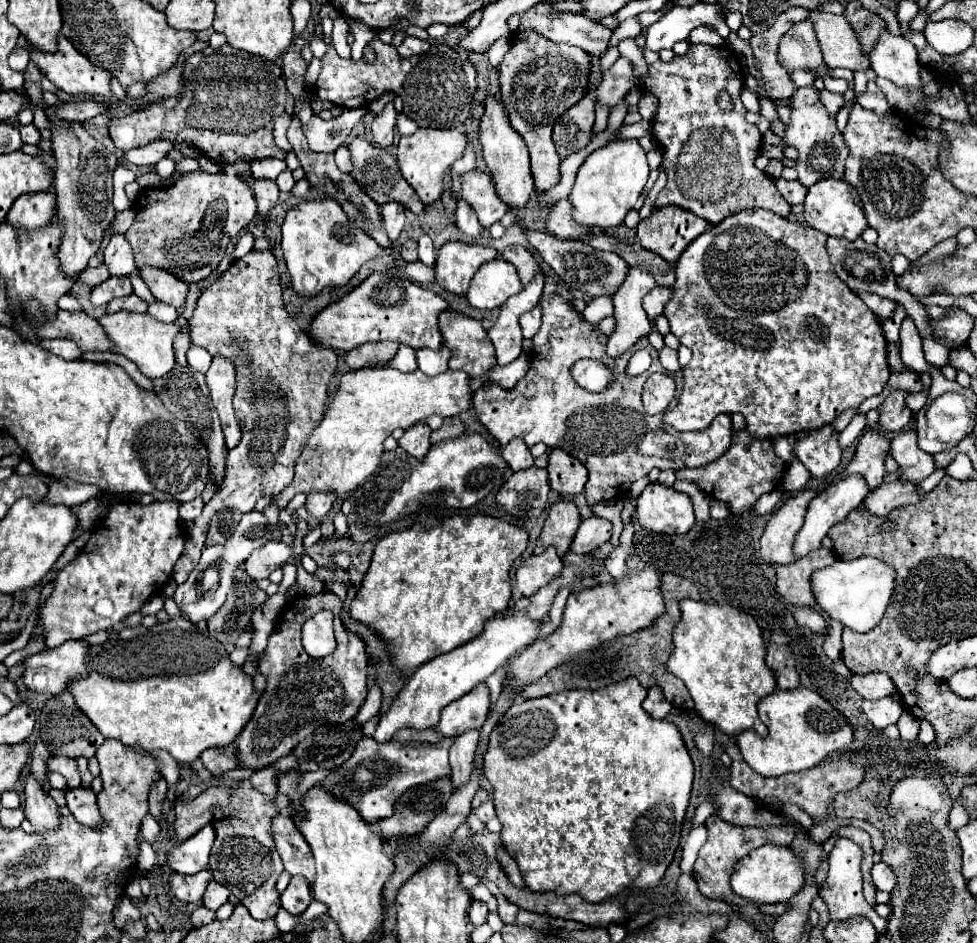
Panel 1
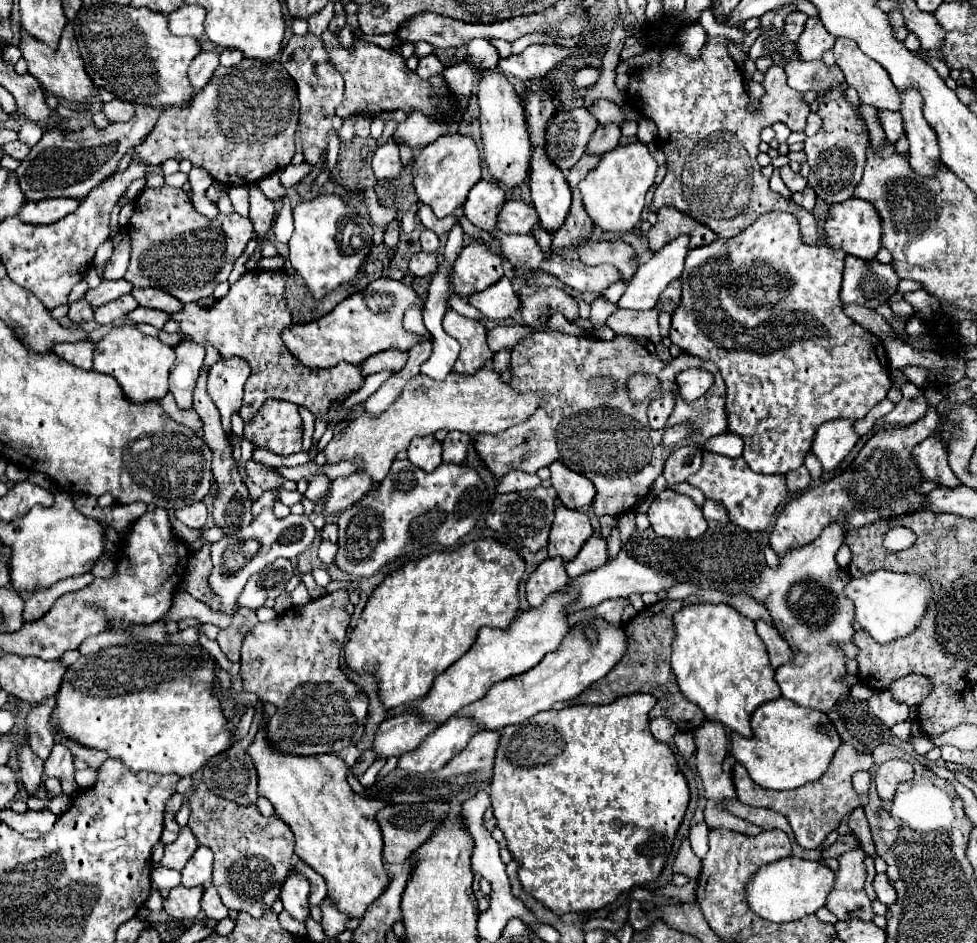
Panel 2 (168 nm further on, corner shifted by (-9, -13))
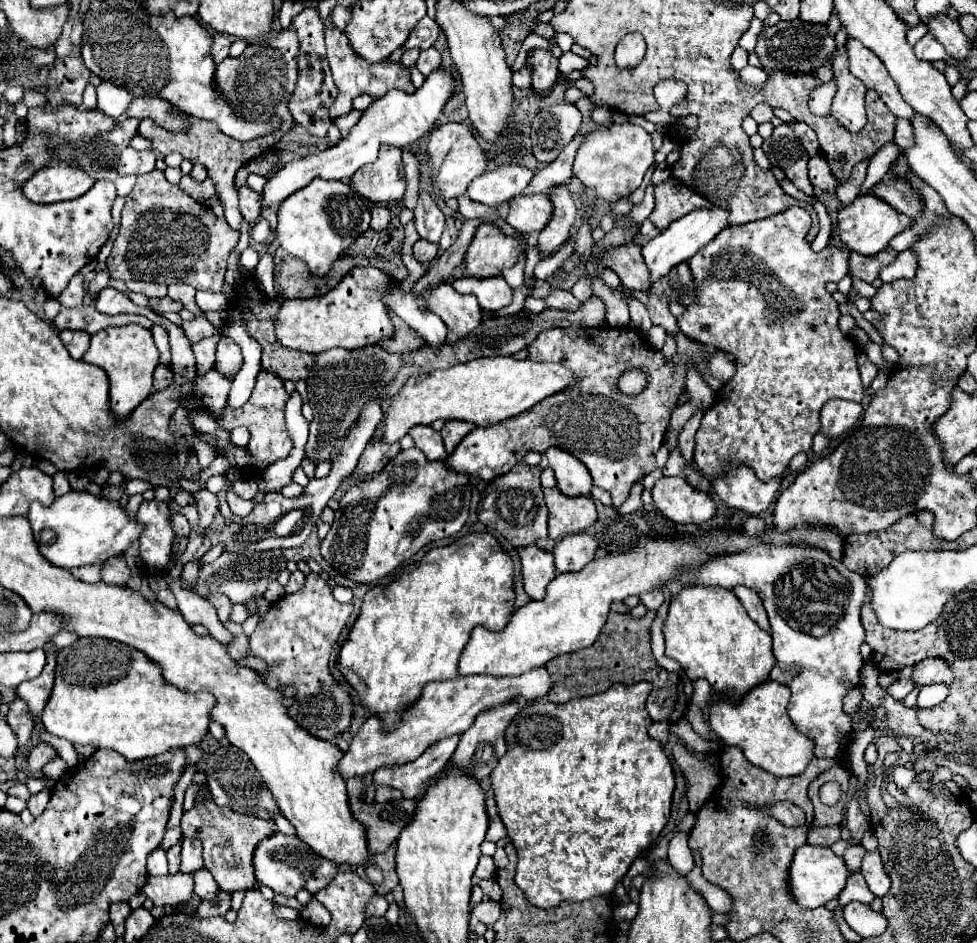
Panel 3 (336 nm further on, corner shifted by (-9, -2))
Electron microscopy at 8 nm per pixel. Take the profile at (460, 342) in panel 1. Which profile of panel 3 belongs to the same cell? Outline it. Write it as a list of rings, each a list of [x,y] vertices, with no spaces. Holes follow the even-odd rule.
[[[439,283],[423,295],[427,309],[443,319],[447,325],[447,343],[475,331],[481,323],[481,307],[475,295],[461,295],[451,283]]]

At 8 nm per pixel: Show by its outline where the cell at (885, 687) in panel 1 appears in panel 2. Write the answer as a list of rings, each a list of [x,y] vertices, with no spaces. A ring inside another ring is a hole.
[[[903,676],[889,686],[895,702],[905,702],[907,706],[917,706],[931,690],[931,682],[923,676]]]

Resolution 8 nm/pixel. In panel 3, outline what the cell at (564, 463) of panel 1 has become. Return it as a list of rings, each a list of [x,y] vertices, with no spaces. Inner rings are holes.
[[[549,447],[547,451],[549,457],[549,465],[555,471],[557,477],[557,487],[561,493],[569,495],[569,497],[577,497],[577,495],[589,495],[591,487],[593,487],[593,479],[587,471],[587,467],[575,459],[573,455],[569,455],[567,451],[561,451],[557,447]]]

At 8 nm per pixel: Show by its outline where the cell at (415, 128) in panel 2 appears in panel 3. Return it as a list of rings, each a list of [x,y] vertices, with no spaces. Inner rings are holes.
[[[439,69],[433,71],[421,89],[417,89],[413,95],[407,95],[399,89],[389,91],[385,97],[373,101],[361,115],[361,119],[357,121],[357,125],[349,131],[349,135],[345,139],[341,139],[335,147],[329,147],[321,153],[315,155],[307,155],[303,159],[295,159],[285,163],[279,171],[275,171],[263,191],[261,191],[261,209],[273,205],[273,203],[281,203],[287,195],[303,189],[311,179],[315,177],[323,177],[323,179],[349,179],[359,167],[373,163],[377,159],[379,153],[379,143],[391,143],[395,147],[407,147],[413,145],[415,141],[423,139],[431,129],[435,119],[441,115],[443,105],[449,101],[449,97],[455,93],[457,85],[455,79],[451,75],[451,71]]]

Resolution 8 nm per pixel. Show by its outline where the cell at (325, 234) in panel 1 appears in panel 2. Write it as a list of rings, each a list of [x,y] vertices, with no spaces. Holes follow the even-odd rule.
[[[323,194],[309,202],[299,202],[293,210],[293,220],[295,220],[295,232],[289,240],[289,250],[291,250],[289,262],[303,276],[309,294],[315,300],[323,300],[325,294],[329,294],[337,286],[353,282],[363,264],[367,262],[367,256],[373,246],[373,226],[369,224],[369,220],[363,218],[355,208],[347,206],[345,200],[335,194]]]

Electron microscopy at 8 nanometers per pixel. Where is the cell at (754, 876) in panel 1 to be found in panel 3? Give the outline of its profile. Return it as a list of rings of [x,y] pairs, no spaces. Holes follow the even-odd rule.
[[[807,843],[795,851],[795,859],[793,859],[793,865],[789,869],[791,893],[799,905],[809,907],[809,909],[821,907],[827,901],[839,897],[839,893],[845,889],[847,877],[849,877],[849,871],[847,871],[841,857],[837,857],[827,847],[813,847]]]

